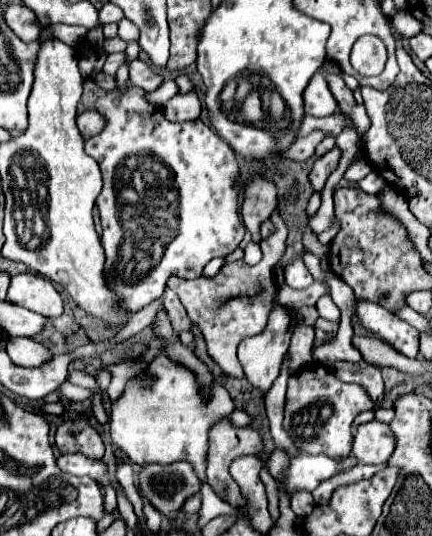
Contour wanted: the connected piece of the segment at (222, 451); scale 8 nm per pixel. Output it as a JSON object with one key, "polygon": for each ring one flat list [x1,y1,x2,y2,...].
{"polygon":[[229,417,217,419,209,429,209,455,207,455,207,477,209,477,209,485,213,487,213,491,221,497,221,489,225,489,225,493,227,493,225,501,231,505,237,505,237,499,241,499,241,503,245,503,237,483,229,475,229,465,239,455,257,455,259,457,261,451,263,451,263,439,255,429,235,427]]}

